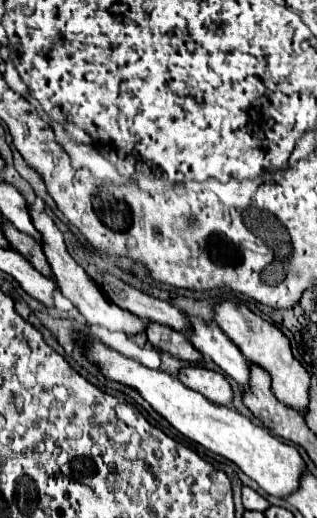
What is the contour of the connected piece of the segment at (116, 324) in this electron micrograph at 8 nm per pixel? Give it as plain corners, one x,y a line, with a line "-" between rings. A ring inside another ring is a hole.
27,204
29,208
29,216
33,220
33,226
35,230
41,234
41,246
43,246
43,252
47,256
47,262
51,266
51,272
55,274
55,282
57,282
57,288
61,290
61,294
65,298
69,298
77,310
87,318
89,324
97,324
97,326
103,326
111,332
119,330
119,332
125,332
125,334
137,334
141,330
145,330
145,320
121,310
119,306
113,306
113,302
109,302
103,294
103,290
87,276
87,272
69,256
67,252
67,246
65,246
65,240
63,240
63,234
61,230
55,226
53,218
47,214
47,212
39,212
35,210
31,204

